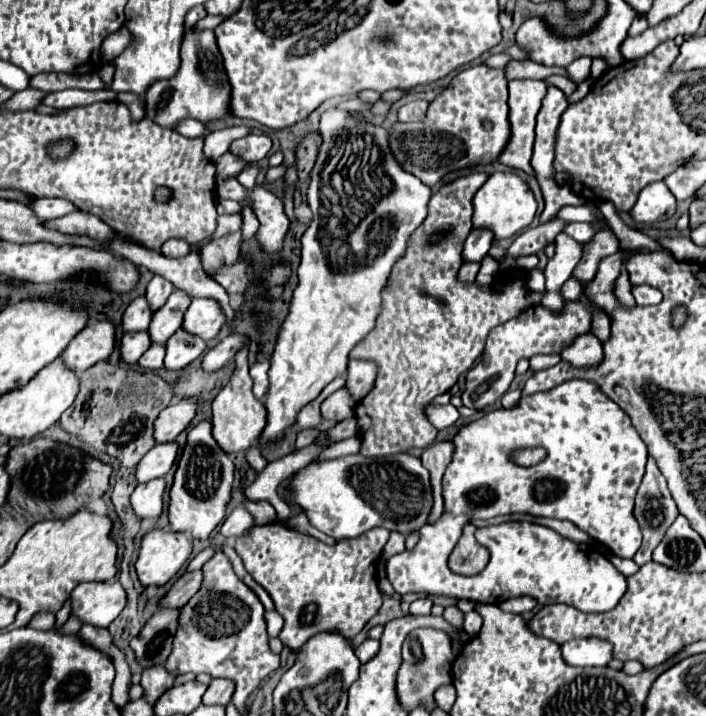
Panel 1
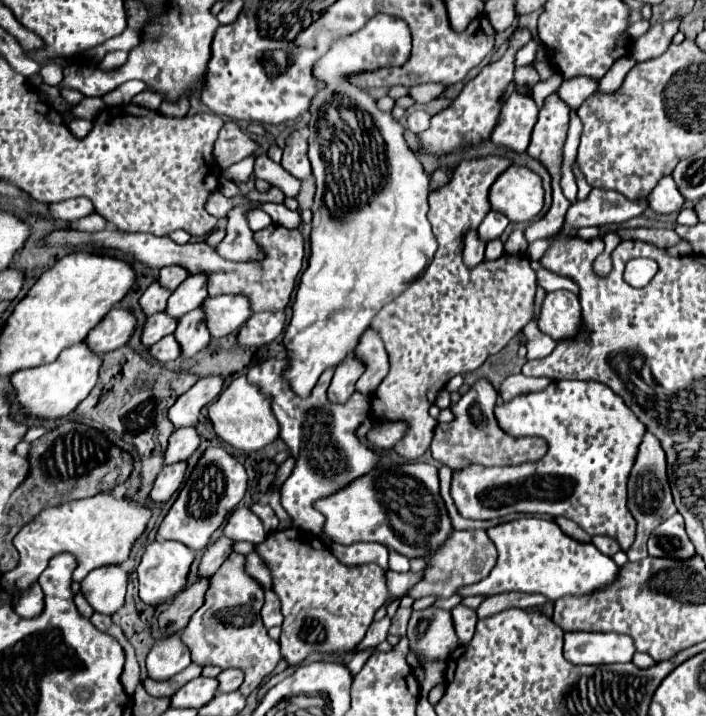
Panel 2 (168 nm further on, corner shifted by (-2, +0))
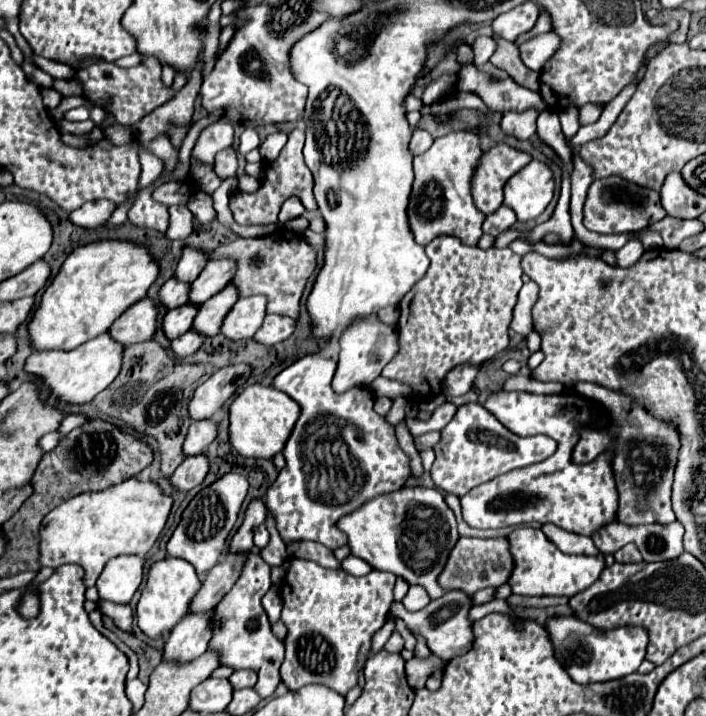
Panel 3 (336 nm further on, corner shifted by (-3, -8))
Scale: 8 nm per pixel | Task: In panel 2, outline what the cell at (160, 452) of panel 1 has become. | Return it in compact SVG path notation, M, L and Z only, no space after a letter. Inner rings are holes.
M184 427L184 429L176 429L168 441L168 449L166 449L166 465L178 463L178 461L186 461L200 445L200 435L196 431L196 427Z

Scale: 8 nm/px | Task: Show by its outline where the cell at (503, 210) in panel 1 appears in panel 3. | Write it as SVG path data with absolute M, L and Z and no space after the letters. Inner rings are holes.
M531 161L505 183L505 207L513 209L519 221L537 219L553 197L553 175L545 163Z

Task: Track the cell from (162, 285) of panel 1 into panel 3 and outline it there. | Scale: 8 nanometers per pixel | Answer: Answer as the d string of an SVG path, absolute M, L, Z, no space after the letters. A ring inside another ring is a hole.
M185 249L173 277L177 281L191 283L191 281L195 281L199 277L199 273L203 271L205 265L207 265L207 255L205 253L199 253L195 249Z

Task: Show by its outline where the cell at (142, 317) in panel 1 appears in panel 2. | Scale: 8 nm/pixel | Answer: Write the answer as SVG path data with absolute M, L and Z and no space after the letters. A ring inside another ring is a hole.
M152 283L144 291L144 295L140 299L140 305L142 305L142 309L144 309L146 315L152 315L152 313L158 313L160 309L166 309L166 301L168 301L170 295L172 295L170 289L162 287L160 283Z

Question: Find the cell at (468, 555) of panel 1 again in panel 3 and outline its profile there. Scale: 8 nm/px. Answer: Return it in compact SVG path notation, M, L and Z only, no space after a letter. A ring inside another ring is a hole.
M459 537L457 545L449 553L449 561L445 563L445 569L441 571L441 577L437 577L441 589L453 591L459 589L467 595L473 595L479 589L485 587L499 587L509 579L509 573L513 569L513 559L509 555L509 543L507 539L471 539L471 537Z

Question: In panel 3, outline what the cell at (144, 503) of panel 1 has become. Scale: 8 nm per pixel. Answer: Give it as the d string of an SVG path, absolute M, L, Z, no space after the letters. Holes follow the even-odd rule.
M205 455L187 457L175 469L175 473L169 477L169 481L171 481L171 485L177 491L189 491L189 489L193 489L195 485L199 485L205 479L207 471L209 471L209 463L207 463L207 457Z

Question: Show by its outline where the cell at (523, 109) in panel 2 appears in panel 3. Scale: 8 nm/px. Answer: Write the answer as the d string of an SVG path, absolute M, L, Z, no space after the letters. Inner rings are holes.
M527 109L523 113L503 113L501 129L503 129L503 133L517 137L519 141L529 141L535 135L537 115L539 113L533 109Z

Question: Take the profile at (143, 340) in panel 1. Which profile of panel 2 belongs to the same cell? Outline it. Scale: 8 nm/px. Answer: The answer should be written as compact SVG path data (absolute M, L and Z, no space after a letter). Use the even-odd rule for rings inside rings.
M160 311L160 313L154 313L146 319L146 325L144 325L144 333L142 333L142 343L144 345L154 345L158 343L162 337L170 335L176 331L176 325L178 325L178 319L170 317L166 311Z

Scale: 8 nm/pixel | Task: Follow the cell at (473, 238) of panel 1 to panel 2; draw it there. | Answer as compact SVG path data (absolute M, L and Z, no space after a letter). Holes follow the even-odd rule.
M490 211L490 213L484 217L484 221L480 223L480 227L478 227L480 239L482 239L482 241L498 239L498 237L504 233L504 229L506 229L508 223L510 223L510 221L508 221L502 213L498 213L498 211Z

